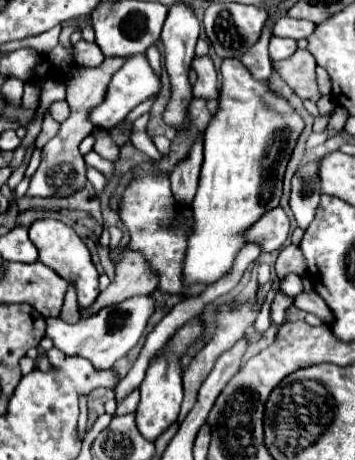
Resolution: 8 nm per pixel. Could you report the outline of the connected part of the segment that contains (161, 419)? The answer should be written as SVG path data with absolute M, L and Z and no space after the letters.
M193 317L187 325L179 327L177 333L167 341L165 353L151 361L151 365L147 369L147 375L145 375L145 379L141 383L141 401L139 401L139 407L137 407L137 413L135 413L137 429L147 441L155 441L163 431L169 429L169 425L173 425L177 421L181 399L183 399L179 357L193 341L197 341L197 337L201 337L201 333L203 333L203 325L201 325L201 321L197 317Z

